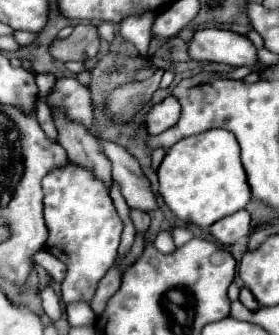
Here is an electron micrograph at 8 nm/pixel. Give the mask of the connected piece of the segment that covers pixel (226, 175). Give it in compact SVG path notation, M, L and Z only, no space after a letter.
M211 128L199 136L179 140L165 154L157 174L159 194L173 214L201 228L209 228L223 216L243 210L251 200L251 188L239 158L239 144L235 136L223 128Z

